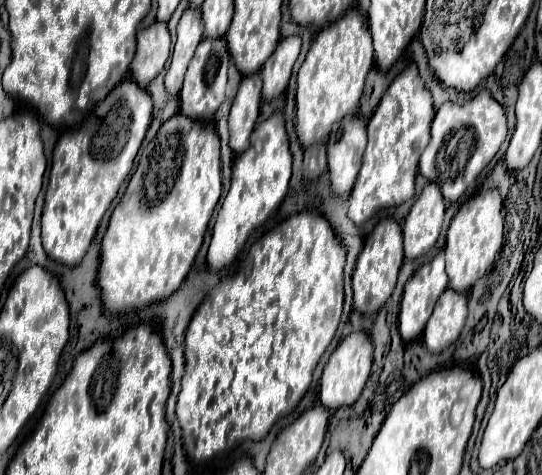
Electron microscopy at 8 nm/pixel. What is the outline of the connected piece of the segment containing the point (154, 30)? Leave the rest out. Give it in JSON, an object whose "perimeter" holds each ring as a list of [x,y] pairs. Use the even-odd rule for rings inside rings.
{"perimeter":[[[155,21],[137,33],[137,53],[131,63],[133,79],[147,87],[163,69],[171,47],[171,35],[165,23]]]}

